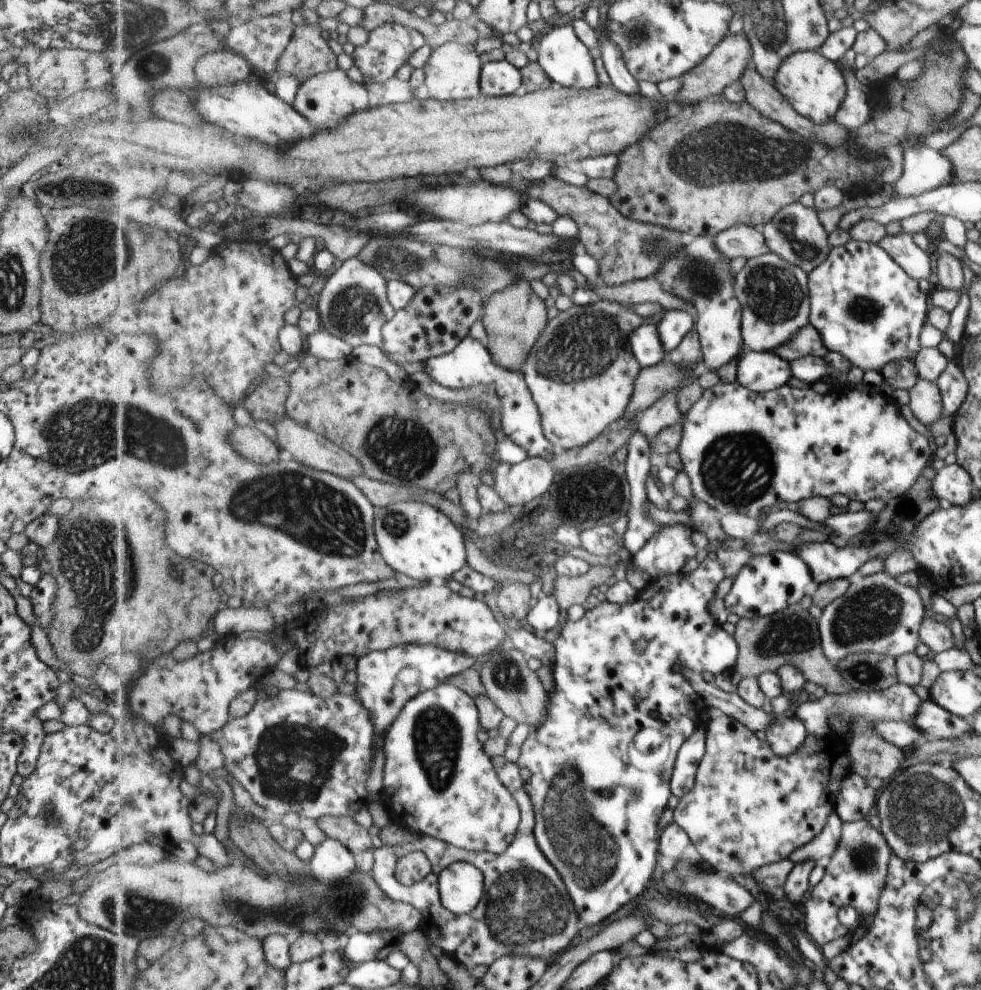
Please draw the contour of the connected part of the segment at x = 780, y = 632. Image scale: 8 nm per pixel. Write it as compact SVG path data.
M795 603L770 617L758 619L740 619L736 624L735 638L739 640L739 664L737 670L743 678L760 677L766 672L779 670L782 664L789 663L804 676L807 682L821 686L826 693L844 695L851 688L843 680L821 650L816 620L807 610L802 610L799 603Z

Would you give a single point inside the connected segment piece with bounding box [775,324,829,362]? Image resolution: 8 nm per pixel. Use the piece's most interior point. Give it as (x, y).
(807, 341)

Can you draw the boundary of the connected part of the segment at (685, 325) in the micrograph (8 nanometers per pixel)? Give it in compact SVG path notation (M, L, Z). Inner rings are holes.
M684 309L667 310L657 325L666 354L675 350L687 334L696 328L693 316Z

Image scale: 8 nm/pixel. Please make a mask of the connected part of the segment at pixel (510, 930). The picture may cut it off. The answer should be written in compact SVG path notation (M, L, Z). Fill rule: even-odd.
M492 757L499 776L508 789L518 800L522 811L522 822L518 828L518 834L515 835L514 842L510 844L505 852L495 854L491 851L470 851L456 847L455 845L446 843L441 839L435 839L429 835L415 838L410 843L400 845L381 845L374 848L374 865L371 874L375 882L387 893L394 901L409 903L418 908L423 915L422 928L427 933L427 938L434 946L438 946L443 950L443 954L449 955L461 963L470 971L475 966L487 965L490 967L499 958L507 955L517 955L522 957L549 958L553 954L559 954L563 950L569 948L569 944L573 942L573 938L579 934L580 914L578 908L571 898L566 882L559 869L548 859L548 856L539 848L537 838L534 833L536 827L536 812L534 802L531 800L530 794L526 791L523 782L522 772L518 763L511 762L503 757ZM415 851L424 852L433 865L434 872L431 872L425 880L414 885L404 885L399 882L396 877L396 868L401 857L414 853ZM458 861L467 861L468 863L477 865L484 874L486 894L476 909L471 914L458 915L451 912L450 909L442 903L442 893L440 888L441 872L451 864Z

